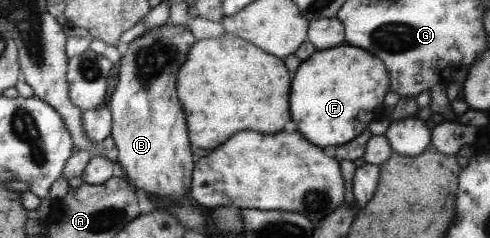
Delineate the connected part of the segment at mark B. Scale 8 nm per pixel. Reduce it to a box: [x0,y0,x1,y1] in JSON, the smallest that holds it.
[108,23,197,206]

